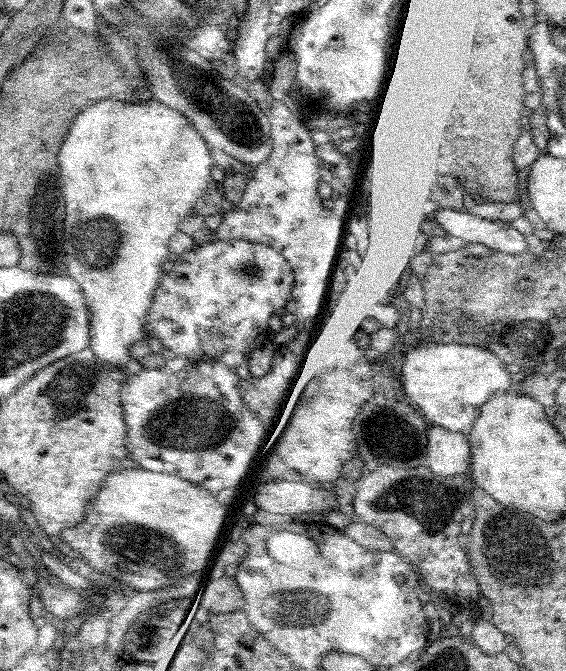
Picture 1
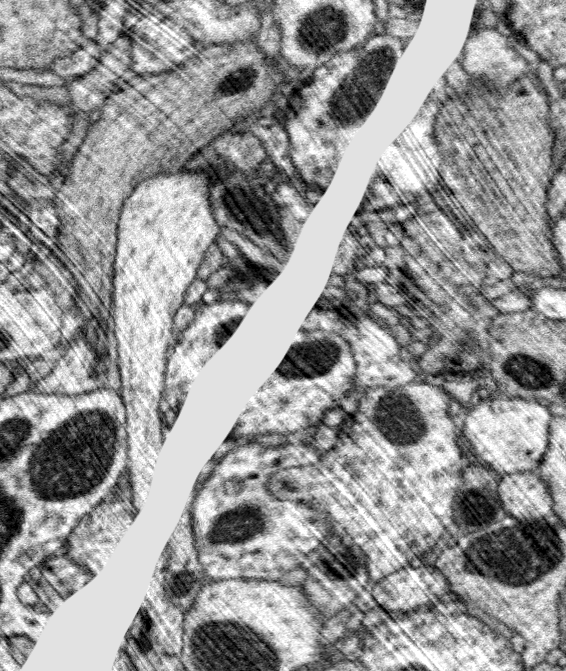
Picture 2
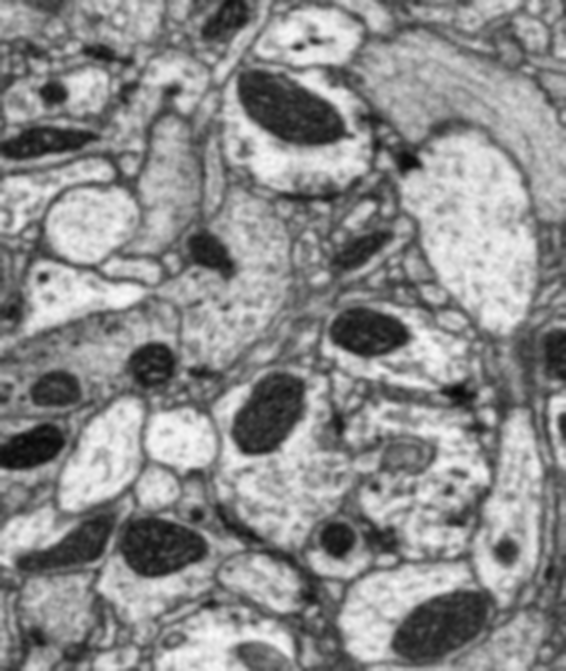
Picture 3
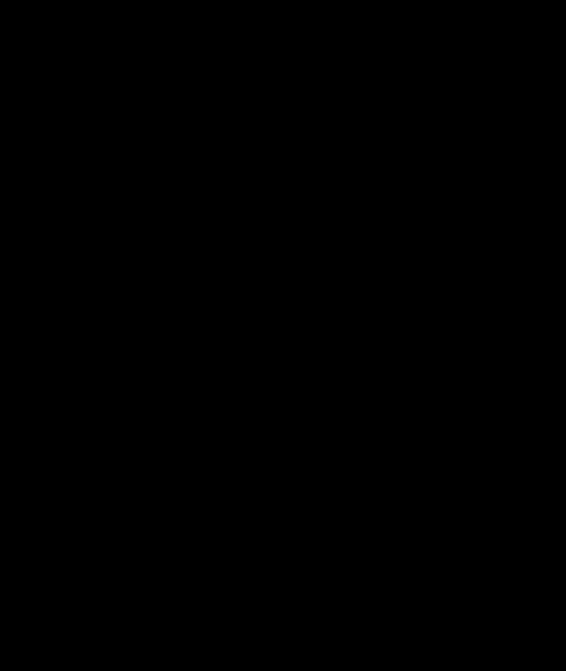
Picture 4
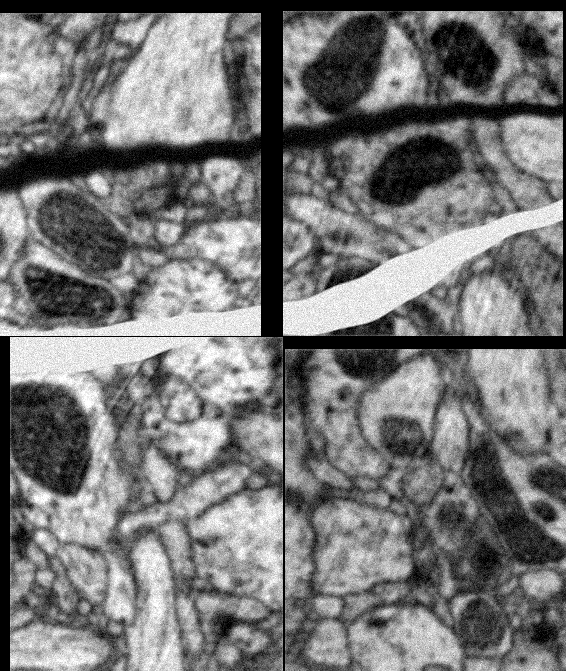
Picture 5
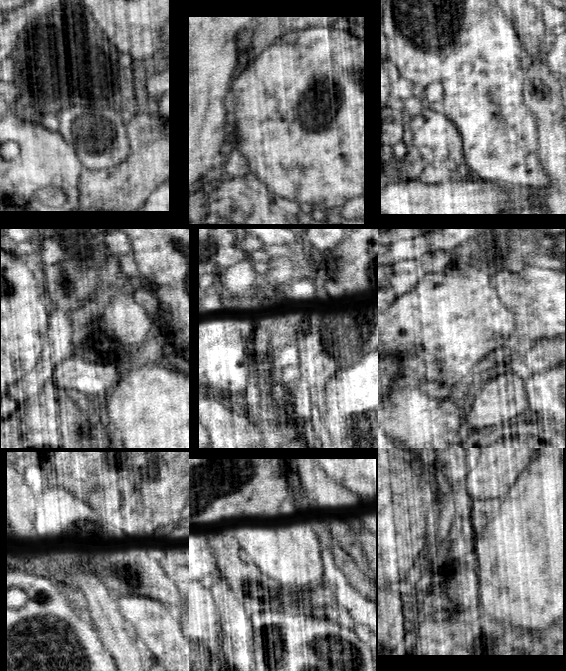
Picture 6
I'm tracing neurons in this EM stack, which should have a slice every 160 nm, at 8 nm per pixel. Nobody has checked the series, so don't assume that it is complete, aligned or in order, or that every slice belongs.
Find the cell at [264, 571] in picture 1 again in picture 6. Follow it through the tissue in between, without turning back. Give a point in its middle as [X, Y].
[45, 158]

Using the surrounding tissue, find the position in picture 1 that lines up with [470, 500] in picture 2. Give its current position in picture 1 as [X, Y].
[385, 437]

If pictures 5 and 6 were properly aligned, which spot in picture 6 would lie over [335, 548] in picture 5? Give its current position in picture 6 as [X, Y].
[506, 308]

